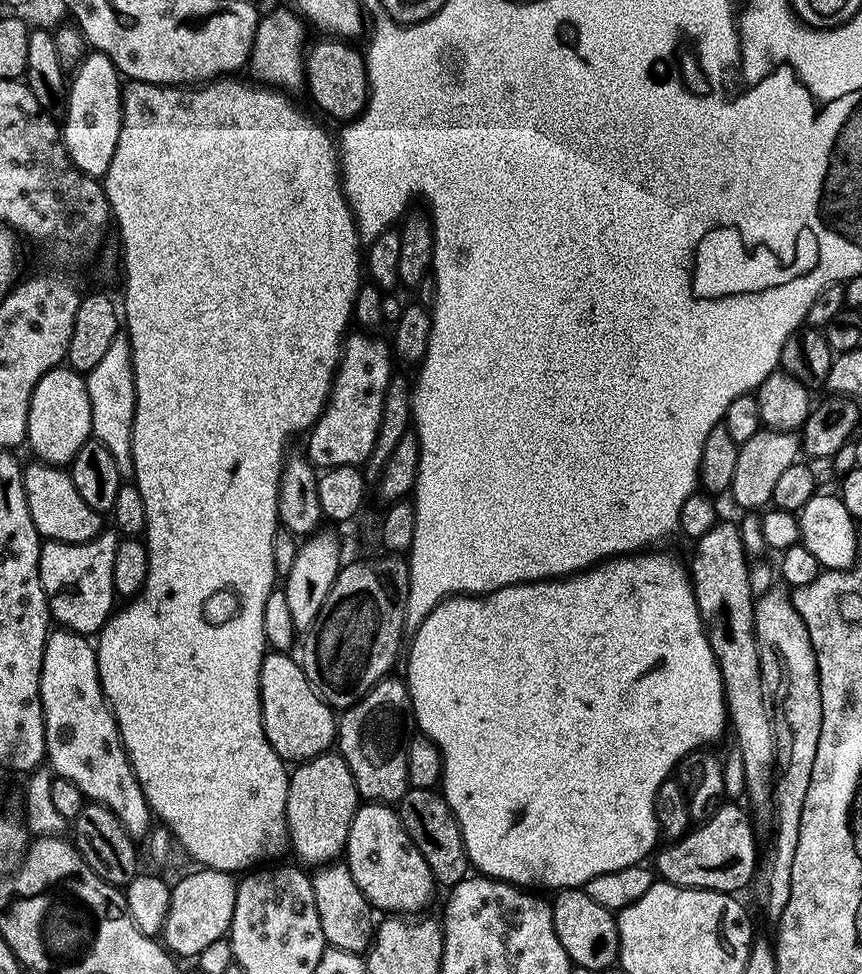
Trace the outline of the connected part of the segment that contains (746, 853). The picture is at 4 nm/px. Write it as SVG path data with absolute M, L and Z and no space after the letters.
M736 802L721 803L713 816L697 823L680 840L664 846L668 848L662 849L663 847L661 847L655 853L655 856L657 856L656 864L654 863L659 879L670 884L677 884L683 888L705 888L711 892L726 892L729 894L739 893L739 888L746 887L751 882L752 875L755 872L757 875L758 872L758 864L756 868L756 832L752 829L751 818L739 808L740 806Z

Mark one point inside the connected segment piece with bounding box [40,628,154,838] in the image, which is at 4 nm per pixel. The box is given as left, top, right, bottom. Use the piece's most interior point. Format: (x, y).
(83, 744)

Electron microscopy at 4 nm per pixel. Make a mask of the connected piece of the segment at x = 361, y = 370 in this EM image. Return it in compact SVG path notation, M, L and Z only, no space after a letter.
M364 330L353 331L345 339L331 397L307 437L306 455L317 469L327 470L351 464L360 466L370 457L382 422L387 384L394 373L392 362L394 352L387 339L379 340L376 334Z

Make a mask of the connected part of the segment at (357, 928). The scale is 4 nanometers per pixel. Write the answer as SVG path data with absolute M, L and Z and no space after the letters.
M333 862L321 865L315 872L311 879L320 926L327 945L356 955L365 953L371 947L376 920L371 916L373 915L371 904L359 890L347 863Z

